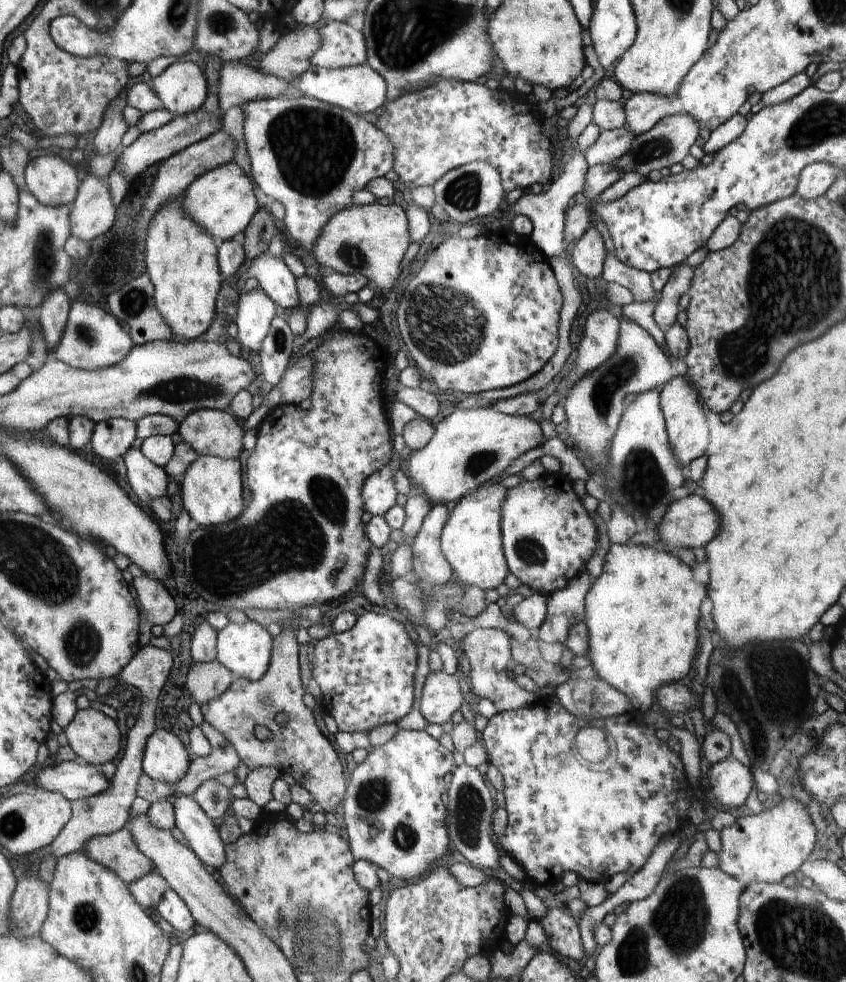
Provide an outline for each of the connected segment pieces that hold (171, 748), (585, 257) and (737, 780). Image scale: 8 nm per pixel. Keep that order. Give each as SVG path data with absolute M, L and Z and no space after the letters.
M156 729L147 736L141 760L143 773L151 779L172 784L185 776L193 763L178 735L172 731Z
M590 225L575 241L572 248L572 262L577 275L601 280L603 264L607 257L604 239L596 227Z
M733 755L711 767L709 781L718 802L730 808L745 804L754 788L751 770Z

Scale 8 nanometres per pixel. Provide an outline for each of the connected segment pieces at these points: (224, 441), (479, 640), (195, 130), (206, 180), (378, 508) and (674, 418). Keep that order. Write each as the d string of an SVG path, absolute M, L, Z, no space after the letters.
M200 409L179 424L177 438L187 442L198 456L238 459L242 450L242 428L228 412Z
M475 629L462 640L462 652L471 666L470 687L474 699L488 698L498 711L511 711L530 707L542 698L522 689L514 679L508 677L507 663L511 656L510 637L502 629Z
M200 108L193 113L175 116L172 122L156 130L144 131L136 141L130 144L130 146L124 147L115 166L127 176L129 181L131 181L134 176L137 176L149 166L152 166L152 164L164 162L177 152L189 147L191 144L200 142L207 136L222 129L223 117L221 117L221 111L220 108L212 112Z
M234 160L204 173L185 190L182 200L185 211L214 238L219 238L220 243L240 236L258 208L252 182Z
M385 464L366 480L362 492L365 507L370 514L383 515L396 505L398 491L395 482L396 468Z
M682 375L671 378L660 390L659 405L665 418L667 437L674 456L686 468L693 460L705 454L709 443L709 428L703 412L699 392Z

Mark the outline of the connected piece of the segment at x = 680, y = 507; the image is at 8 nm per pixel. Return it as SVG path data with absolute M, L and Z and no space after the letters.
M689 495L683 499L673 500L667 513L656 532L660 536L661 542L671 548L678 547L700 547L706 546L721 529L721 516L719 512L711 505L710 501L704 496Z

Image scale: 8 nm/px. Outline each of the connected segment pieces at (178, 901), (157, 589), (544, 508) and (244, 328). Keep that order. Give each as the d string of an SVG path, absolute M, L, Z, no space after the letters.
M170 888L165 892L164 900L158 903L156 910L163 920L175 928L180 937L186 935L186 931L196 924L184 899Z
M143 574L133 580L138 591L138 600L141 612L141 645L148 647L150 642L150 629L155 624L164 626L176 616L176 605L167 585Z
M562 472L509 488L501 515L501 541L509 572L536 593L548 596L562 590L569 580L586 571L586 563L598 550L596 523Z
M264 289L240 293L234 324L238 328L237 341L248 350L260 352L270 323L276 315L276 303Z

